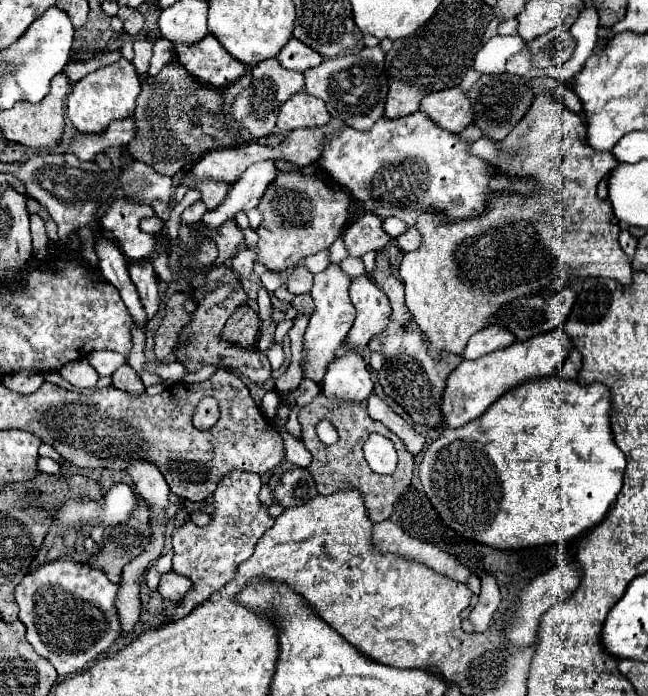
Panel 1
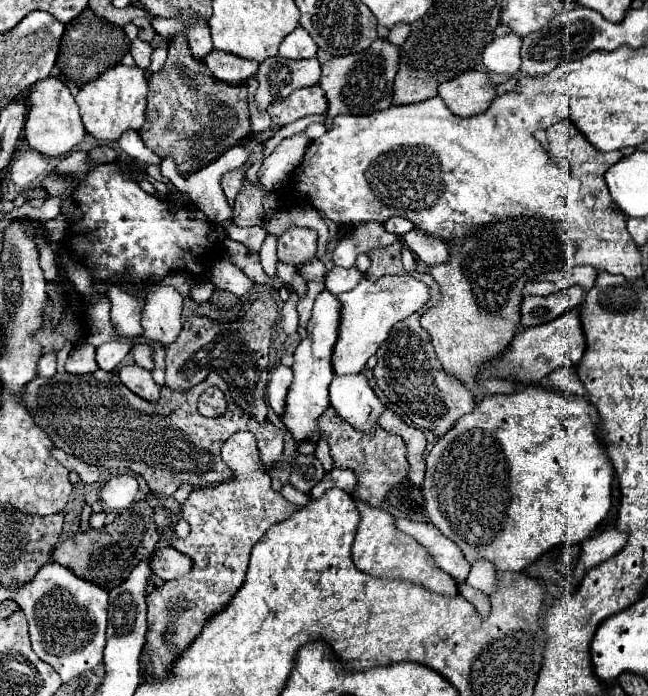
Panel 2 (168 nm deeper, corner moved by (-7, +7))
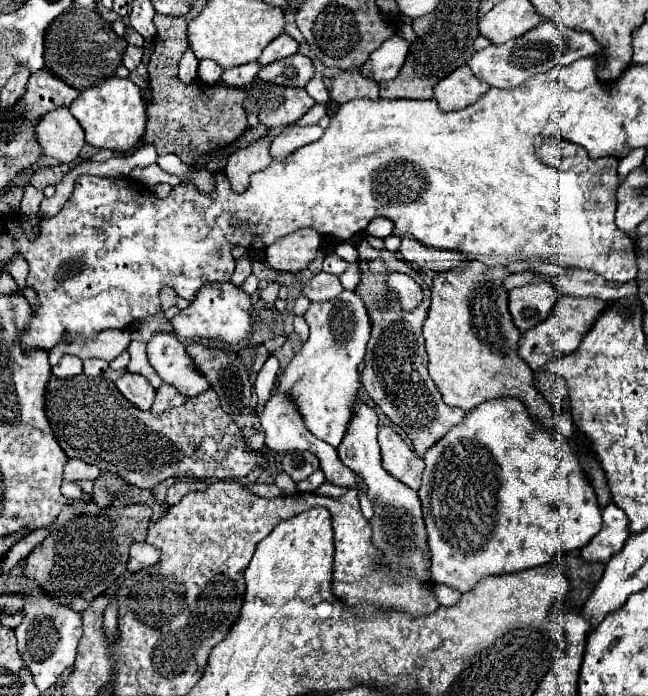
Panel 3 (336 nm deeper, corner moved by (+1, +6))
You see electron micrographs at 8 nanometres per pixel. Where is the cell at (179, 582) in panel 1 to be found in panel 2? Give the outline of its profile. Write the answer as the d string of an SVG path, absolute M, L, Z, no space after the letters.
M161 546L151 556L153 572L163 580L175 580L191 572L191 560L183 552L177 552L173 546Z

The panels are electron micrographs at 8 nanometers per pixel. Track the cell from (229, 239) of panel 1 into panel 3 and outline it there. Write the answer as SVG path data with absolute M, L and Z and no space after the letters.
M271 131L263 135L261 139L253 141L251 145L237 149L235 153L229 155L229 163L225 167L225 175L231 181L231 189L235 193L243 193L249 185L249 177L261 169L265 169L271 161Z

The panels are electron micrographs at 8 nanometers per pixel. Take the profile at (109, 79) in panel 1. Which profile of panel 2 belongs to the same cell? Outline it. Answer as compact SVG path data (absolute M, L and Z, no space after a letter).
M115 64L107 68L97 80L83 84L75 102L81 110L81 120L85 130L99 140L119 140L125 130L141 130L145 122L145 102L147 102L147 76L139 66Z

